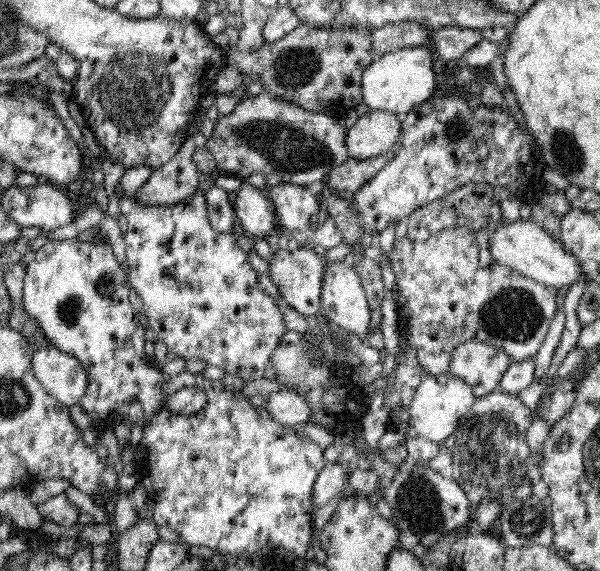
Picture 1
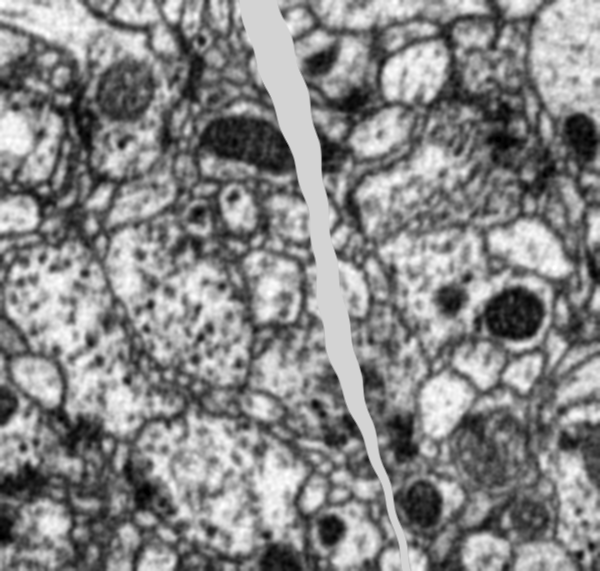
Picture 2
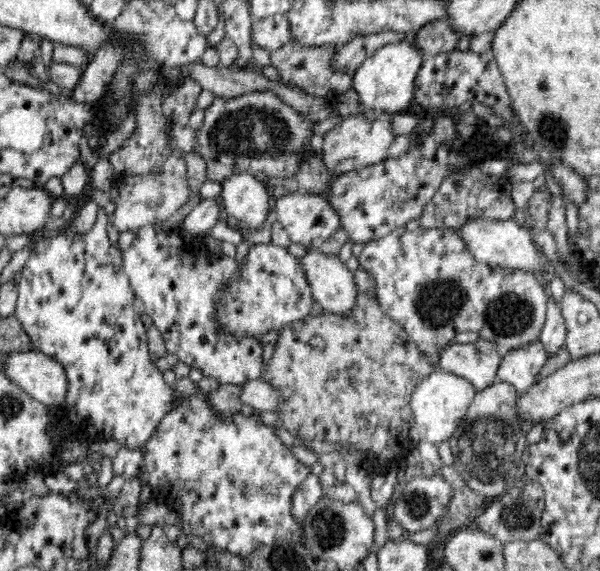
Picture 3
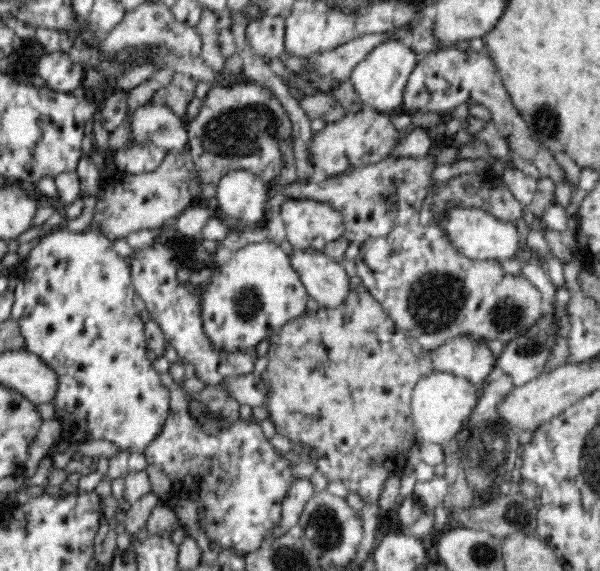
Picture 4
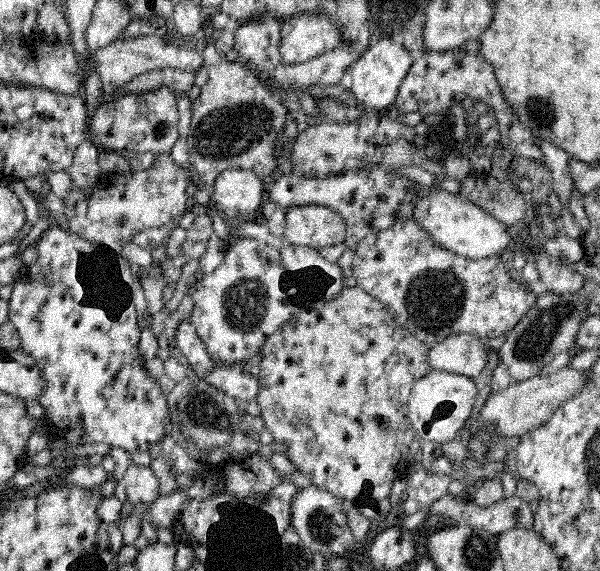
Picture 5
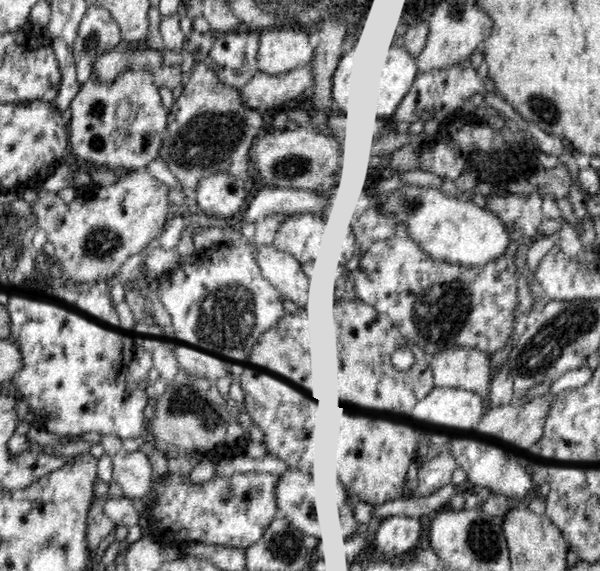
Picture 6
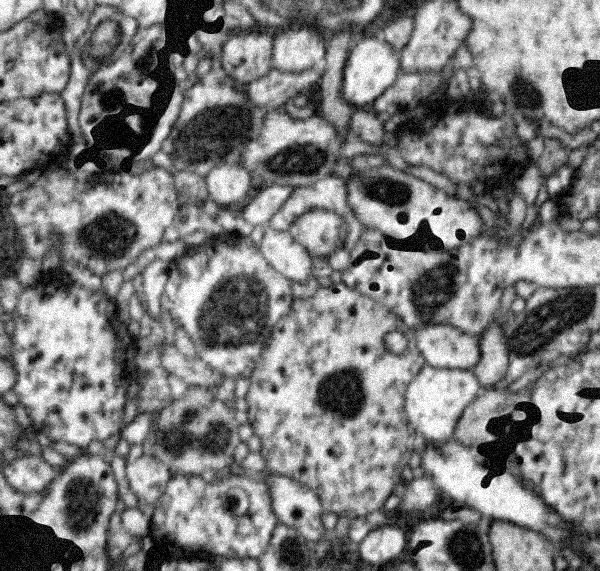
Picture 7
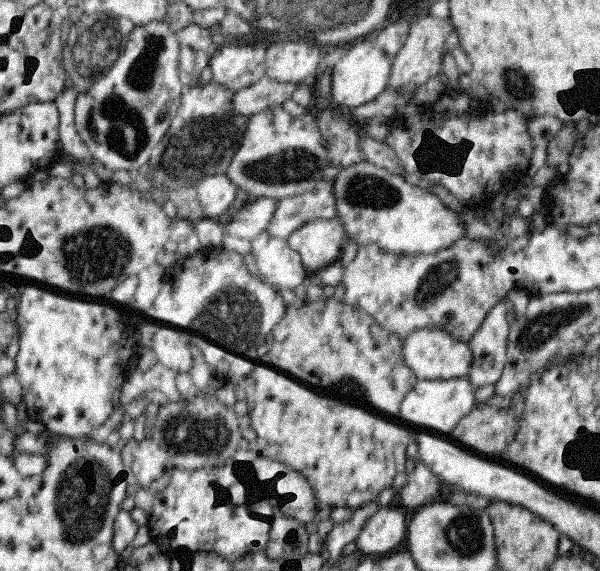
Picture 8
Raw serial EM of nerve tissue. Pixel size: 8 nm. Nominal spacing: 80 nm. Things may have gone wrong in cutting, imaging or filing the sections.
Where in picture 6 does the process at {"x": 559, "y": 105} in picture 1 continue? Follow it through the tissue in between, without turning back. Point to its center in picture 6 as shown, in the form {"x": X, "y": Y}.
{"x": 564, "y": 45}

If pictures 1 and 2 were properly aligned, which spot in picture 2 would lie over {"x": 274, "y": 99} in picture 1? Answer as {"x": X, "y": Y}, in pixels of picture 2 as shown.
{"x": 259, "y": 104}

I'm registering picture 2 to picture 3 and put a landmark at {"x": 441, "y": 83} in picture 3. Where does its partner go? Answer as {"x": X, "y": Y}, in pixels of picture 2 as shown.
{"x": 465, "y": 76}

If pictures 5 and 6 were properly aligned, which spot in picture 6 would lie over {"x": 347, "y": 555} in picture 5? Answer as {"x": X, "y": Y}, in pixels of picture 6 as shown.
{"x": 359, "y": 543}

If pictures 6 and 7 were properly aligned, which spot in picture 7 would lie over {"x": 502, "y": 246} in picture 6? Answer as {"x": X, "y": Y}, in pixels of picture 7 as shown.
{"x": 489, "y": 237}

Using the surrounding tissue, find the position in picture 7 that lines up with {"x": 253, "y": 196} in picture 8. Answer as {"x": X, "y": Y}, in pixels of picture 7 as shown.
{"x": 257, "y": 186}

